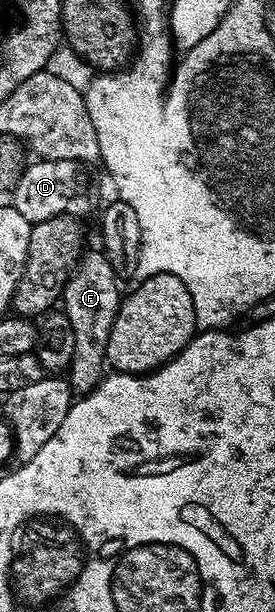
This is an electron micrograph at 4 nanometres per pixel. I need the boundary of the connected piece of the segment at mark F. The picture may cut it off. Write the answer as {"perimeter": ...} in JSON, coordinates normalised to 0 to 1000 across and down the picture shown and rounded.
{"perimeter":[[[309,408],[284,428],[258,438],[247,462],[233,467],[225,508],[247,515],[269,538],[269,577],[262,593],[240,605],[240,614],[276,642],[338,639],[385,611],[389,554],[404,533],[433,508],[444,477],[429,464],[422,441],[378,418],[375,408]]]}

